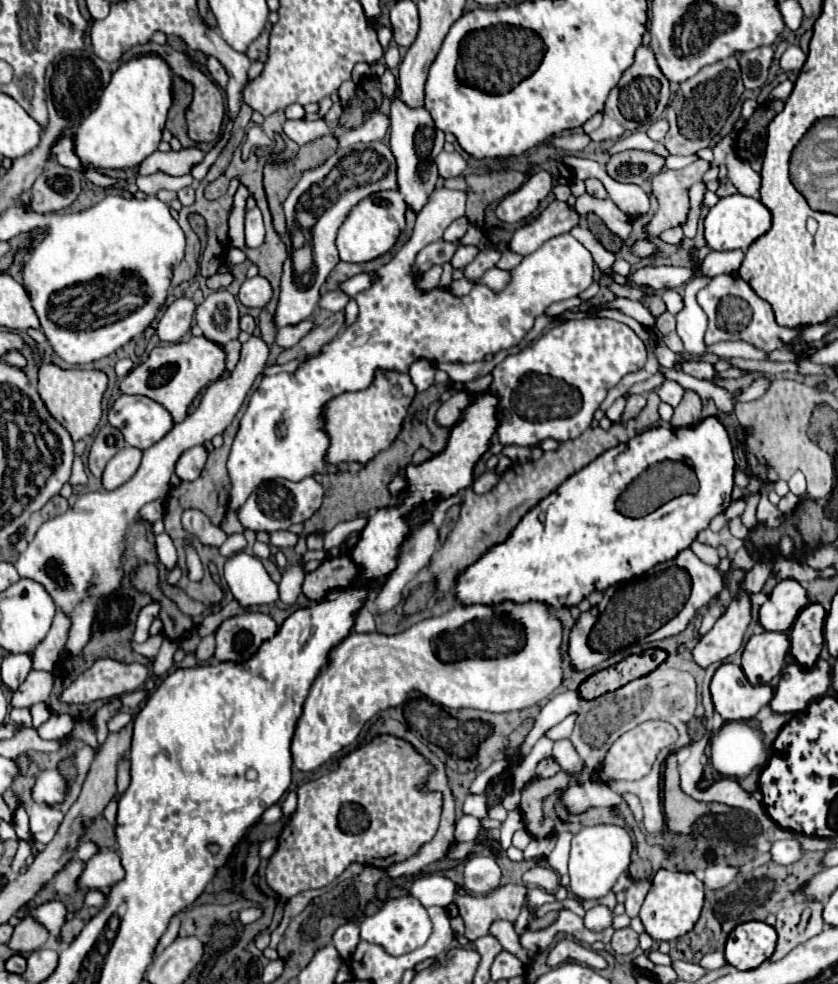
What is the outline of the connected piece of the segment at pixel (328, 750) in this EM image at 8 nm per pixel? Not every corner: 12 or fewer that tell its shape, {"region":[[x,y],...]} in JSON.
{"region":[[543,603],[351,633],[311,685],[299,771],[419,691],[533,707],[561,685]]}

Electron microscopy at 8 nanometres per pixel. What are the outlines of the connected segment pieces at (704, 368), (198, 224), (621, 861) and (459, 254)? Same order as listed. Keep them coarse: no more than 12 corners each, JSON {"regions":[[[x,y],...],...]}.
{"regions":[[[687,361],[679,365],[699,379],[717,379],[717,371],[709,363]],[[197,214],[189,216],[193,231],[202,247],[207,244],[205,221]],[[599,823],[573,835],[569,877],[599,899],[629,867],[631,837]],[[458,247],[450,263],[464,269],[473,259],[473,248]]]}

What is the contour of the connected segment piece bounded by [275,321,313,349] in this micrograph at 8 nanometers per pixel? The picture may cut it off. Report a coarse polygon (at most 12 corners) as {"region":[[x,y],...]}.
{"region":[[311,321],[283,327],[275,343],[283,349],[297,345],[309,331]]}

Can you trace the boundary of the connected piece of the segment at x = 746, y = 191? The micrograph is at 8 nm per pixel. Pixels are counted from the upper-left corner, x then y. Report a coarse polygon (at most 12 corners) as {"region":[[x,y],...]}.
{"region":[[727,155],[727,175],[741,195],[759,197],[761,175]]}

